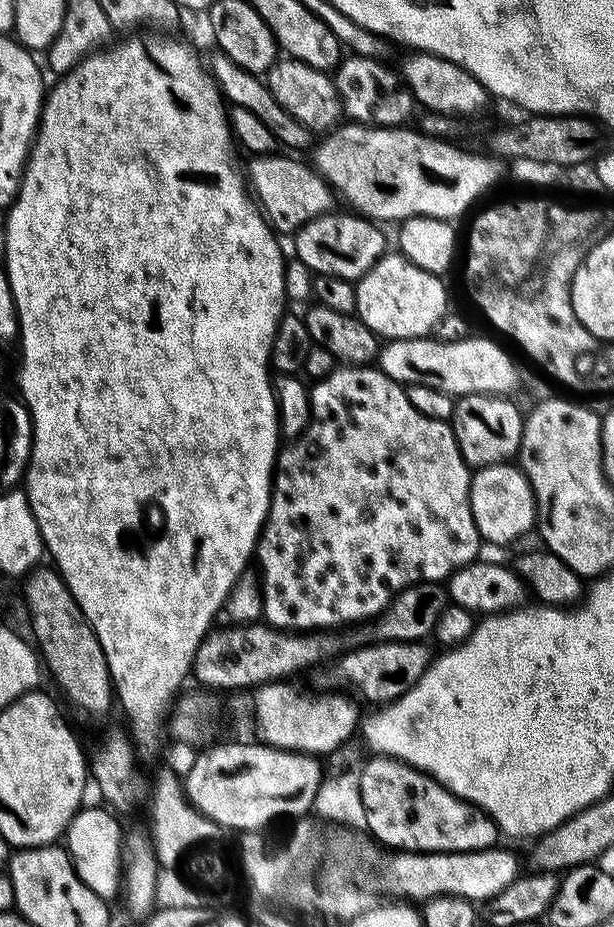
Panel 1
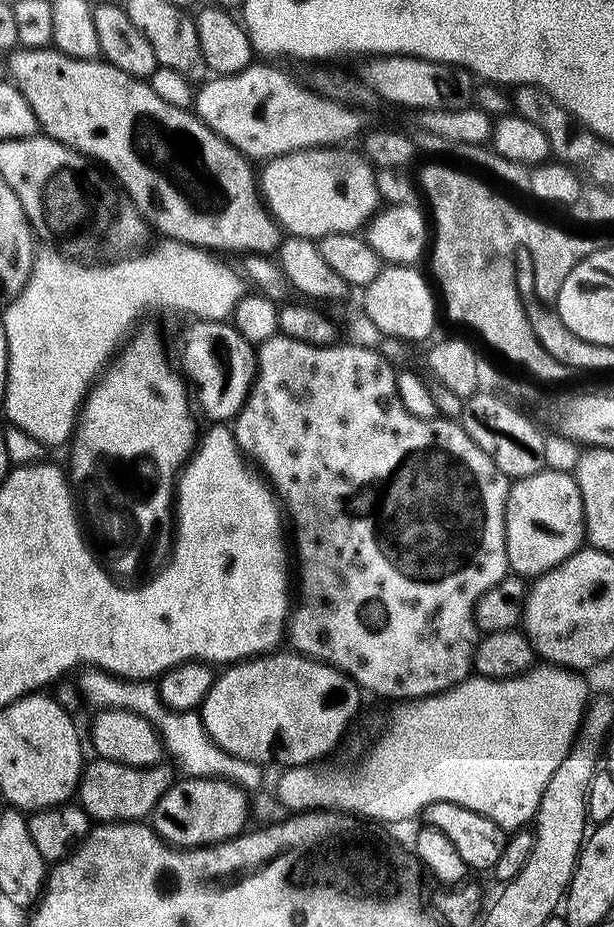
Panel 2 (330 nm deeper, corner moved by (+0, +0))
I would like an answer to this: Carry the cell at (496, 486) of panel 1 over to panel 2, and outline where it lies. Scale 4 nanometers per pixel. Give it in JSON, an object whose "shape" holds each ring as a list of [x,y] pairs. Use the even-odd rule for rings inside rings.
{"shape":[[[545,470],[516,480],[509,487],[506,514],[508,567],[521,578],[535,578],[558,566],[585,543],[582,494],[572,472]]]}

